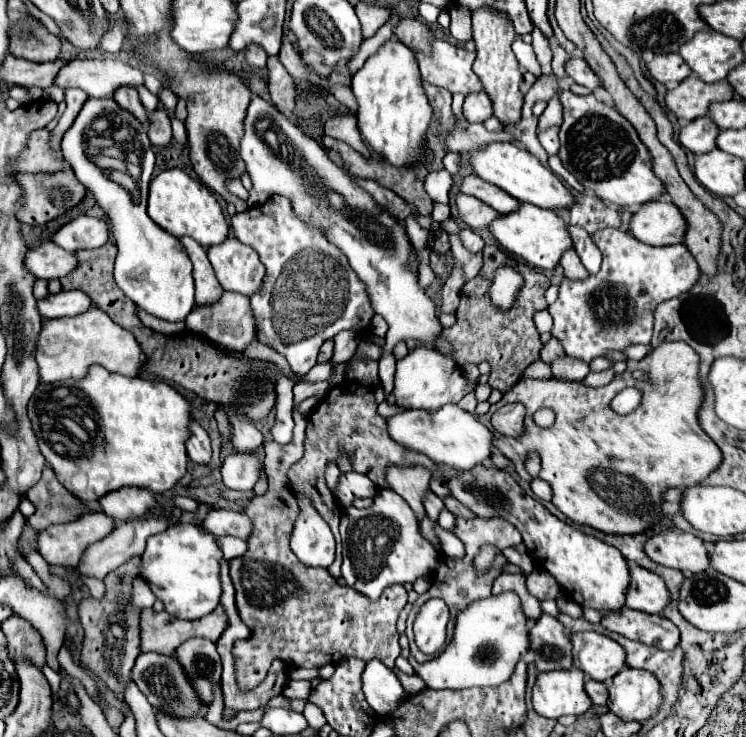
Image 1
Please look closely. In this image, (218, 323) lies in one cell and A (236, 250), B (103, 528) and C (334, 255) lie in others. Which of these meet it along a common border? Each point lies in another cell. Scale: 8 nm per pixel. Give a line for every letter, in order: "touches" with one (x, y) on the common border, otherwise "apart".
A: touches (237, 293)
B: apart
C: touches (253, 317)

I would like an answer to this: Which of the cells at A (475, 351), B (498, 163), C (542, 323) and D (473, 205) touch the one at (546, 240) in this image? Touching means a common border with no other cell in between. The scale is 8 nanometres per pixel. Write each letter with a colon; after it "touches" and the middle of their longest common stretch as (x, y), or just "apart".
A: touches (534, 267)
B: touches (536, 205)
C: apart
D: touches (493, 220)

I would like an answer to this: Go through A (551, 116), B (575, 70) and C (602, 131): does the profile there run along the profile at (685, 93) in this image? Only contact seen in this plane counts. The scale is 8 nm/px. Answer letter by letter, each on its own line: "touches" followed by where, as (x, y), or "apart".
A: apart
B: apart
C: apart

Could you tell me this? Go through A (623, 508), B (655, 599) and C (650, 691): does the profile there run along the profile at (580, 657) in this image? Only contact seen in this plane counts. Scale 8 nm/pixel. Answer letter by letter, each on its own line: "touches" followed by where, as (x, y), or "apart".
A: apart
B: apart
C: touches (616, 673)

